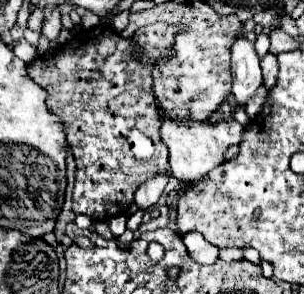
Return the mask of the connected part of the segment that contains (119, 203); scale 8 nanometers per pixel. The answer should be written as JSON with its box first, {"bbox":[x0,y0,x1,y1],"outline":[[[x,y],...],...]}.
{"bbox":[28,23,182,221],"outline":[[[154,23],[140,28],[135,42],[142,42],[142,59],[132,57],[132,41],[122,39],[112,25],[98,25],[94,29],[80,29],[50,57],[38,57],[28,65],[28,77],[46,89],[48,107],[64,121],[68,145],[76,159],[76,187],[74,187],[74,213],[86,215],[92,221],[108,221],[114,215],[126,213],[134,203],[136,189],[152,175],[168,171],[166,145],[160,139],[160,120],[152,91],[152,67],[160,59],[174,53],[174,37],[182,31],[178,25]]]}

